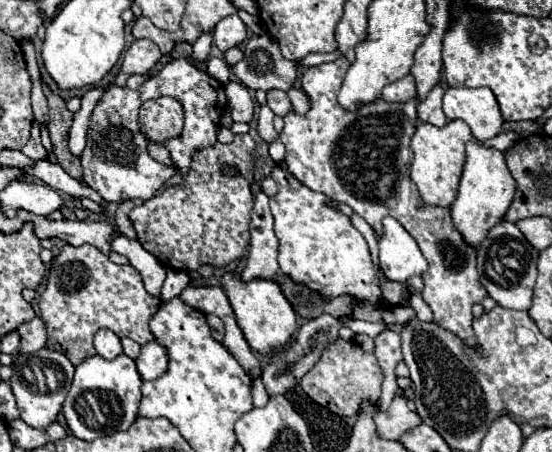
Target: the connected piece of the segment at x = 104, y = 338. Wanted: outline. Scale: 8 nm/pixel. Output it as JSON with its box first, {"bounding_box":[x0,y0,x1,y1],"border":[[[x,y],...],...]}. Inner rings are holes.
{"bounding_box":[95,329,123,361],"border":[[[109,329],[97,331],[97,335],[95,335],[95,349],[107,361],[111,361],[111,359],[115,359],[117,355],[123,353],[119,337],[113,331],[109,331]]]}

